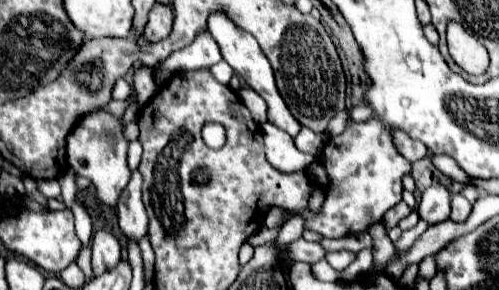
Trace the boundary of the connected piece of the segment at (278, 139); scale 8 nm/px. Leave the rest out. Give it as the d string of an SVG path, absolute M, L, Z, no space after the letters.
M266 122L262 126L262 132L264 132L266 158L274 168L291 173L306 171L308 166L313 163L313 156L300 152L293 143L293 138L286 132L282 132L280 128Z

